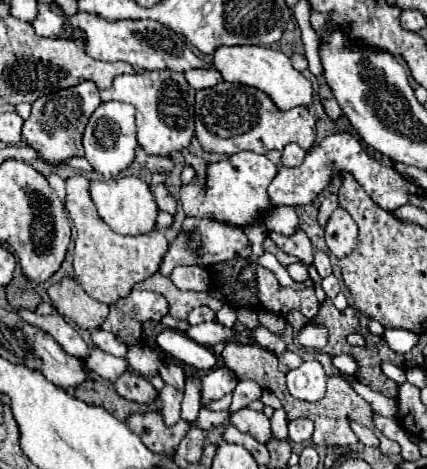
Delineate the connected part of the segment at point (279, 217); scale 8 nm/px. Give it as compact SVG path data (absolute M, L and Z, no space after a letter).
M282 205L266 215L264 225L268 225L270 231L276 231L282 235L292 235L298 229L298 215L292 207Z

